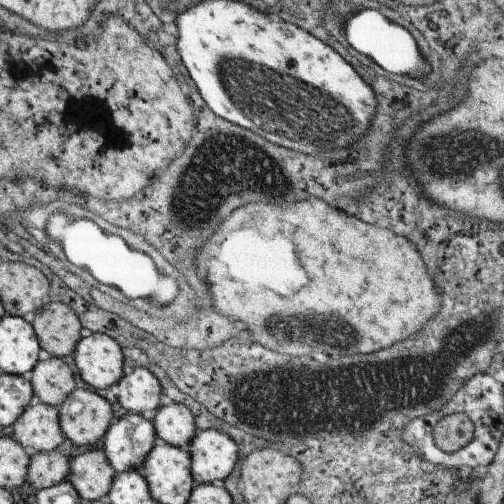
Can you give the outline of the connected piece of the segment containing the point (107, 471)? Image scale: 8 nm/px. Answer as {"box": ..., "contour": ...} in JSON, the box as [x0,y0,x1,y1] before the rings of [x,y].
{"box":[67,450,117,502],"contour":[[[90,450],[71,461],[67,479],[81,494],[84,502],[98,501],[109,493],[117,472],[104,450]]]}

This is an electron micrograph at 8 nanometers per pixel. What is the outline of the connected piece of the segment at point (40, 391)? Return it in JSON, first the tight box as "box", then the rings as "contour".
{"box":[31,357,76,406],"contour":[[[60,357],[39,360],[32,369],[31,385],[37,402],[60,406],[76,388],[75,370]]]}

